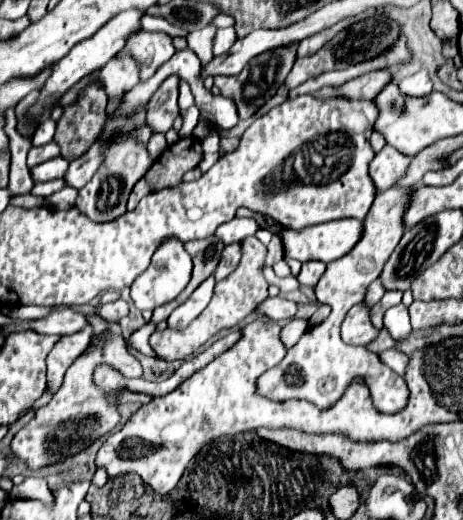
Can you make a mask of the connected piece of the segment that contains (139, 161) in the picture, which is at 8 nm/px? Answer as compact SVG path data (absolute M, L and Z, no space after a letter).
M111 99L107 103L107 119L103 125L103 133L99 137L105 143L103 163L97 169L97 173L93 175L93 179L79 191L79 197L77 197L77 207L81 209L81 213L87 213L87 217L91 217L93 221L99 221L99 223L113 221L115 217L125 213L127 197L129 197L133 185L151 167L151 157L149 157L147 145L141 143L135 135L131 135L135 129L139 129L145 123L145 105L139 105L131 113L125 113L121 117L111 117L119 107L121 107L121 99Z

